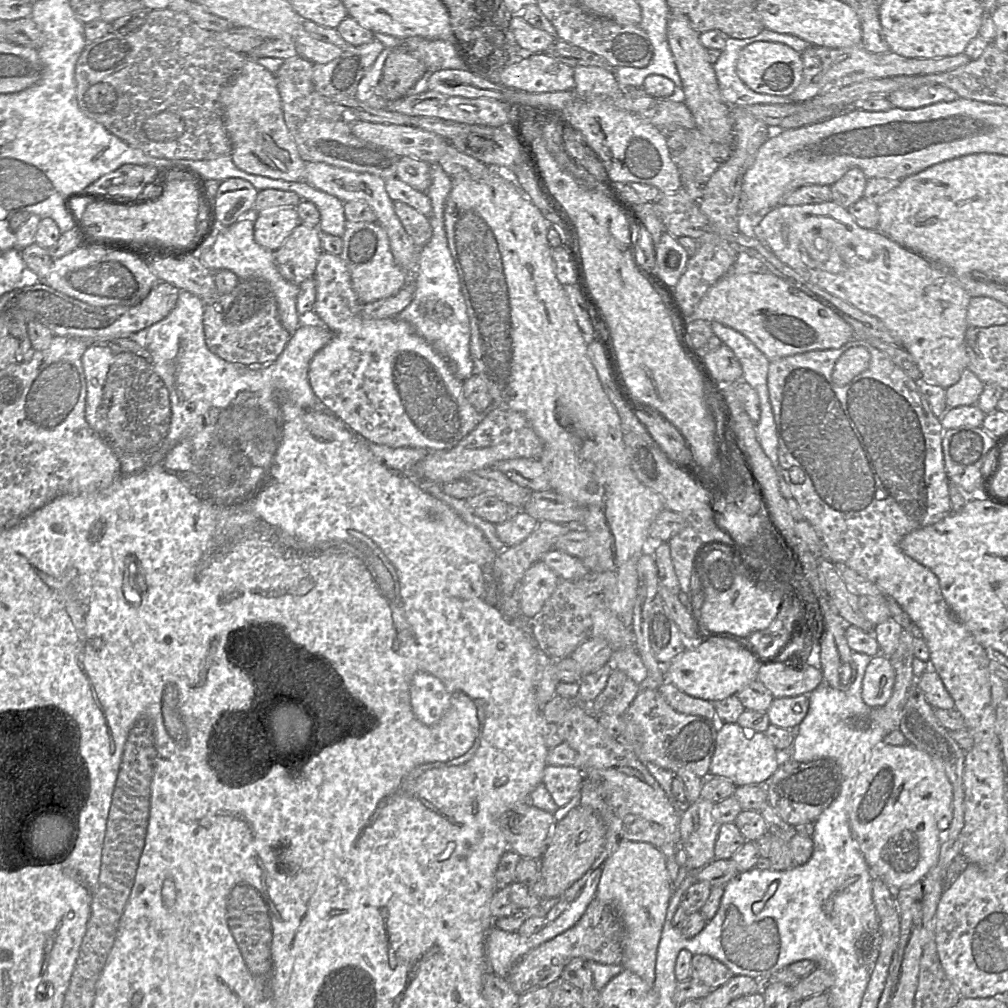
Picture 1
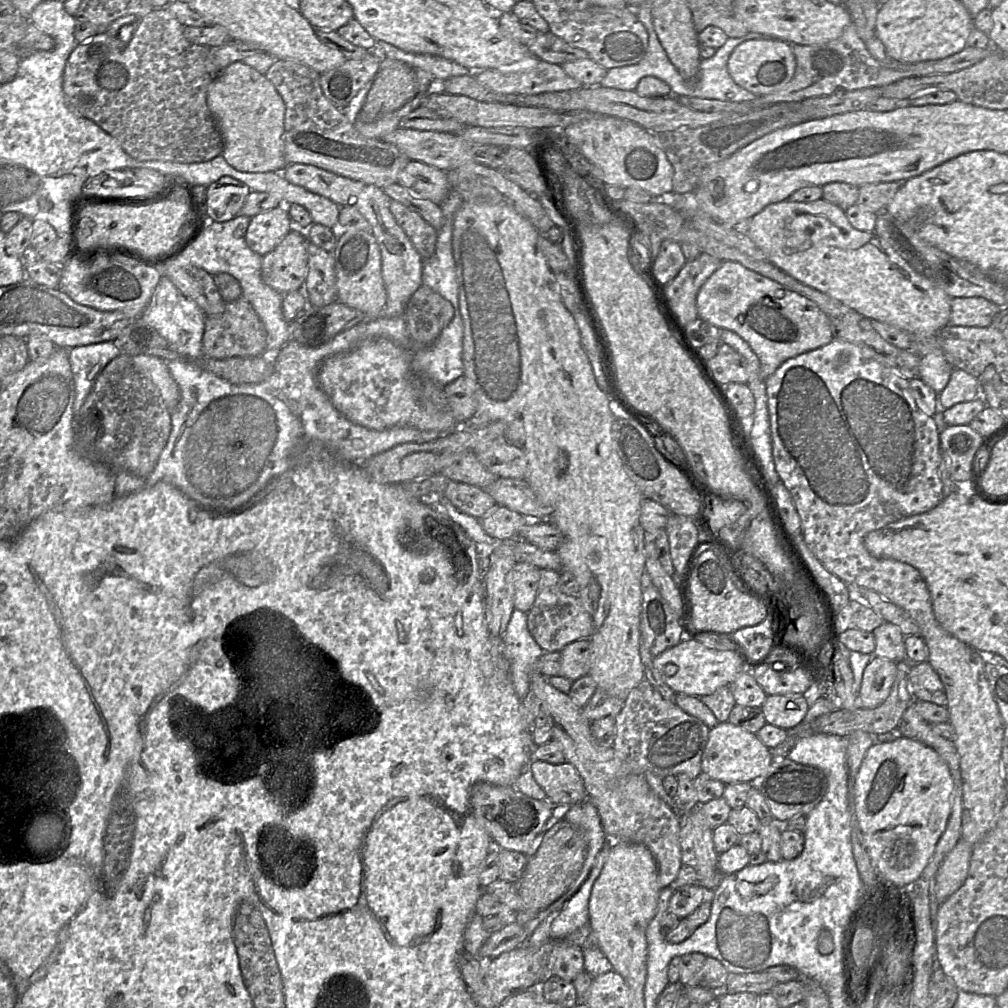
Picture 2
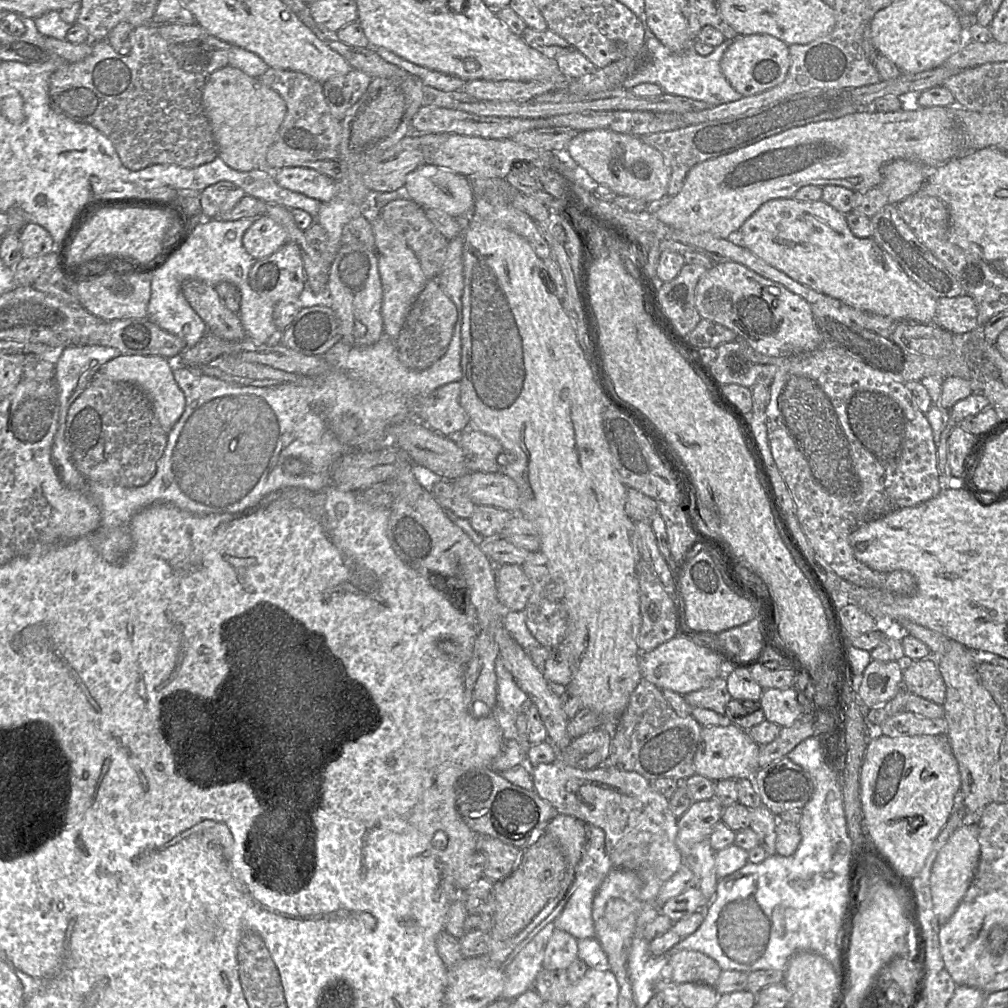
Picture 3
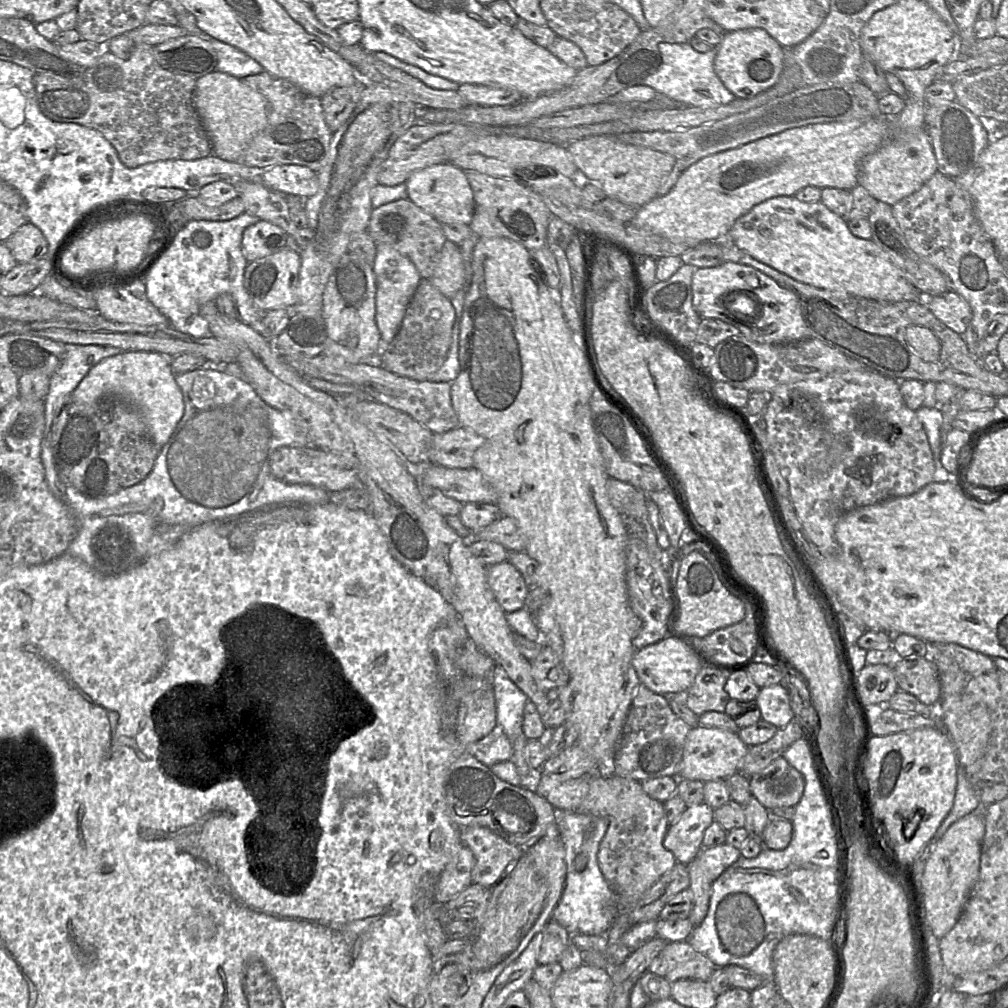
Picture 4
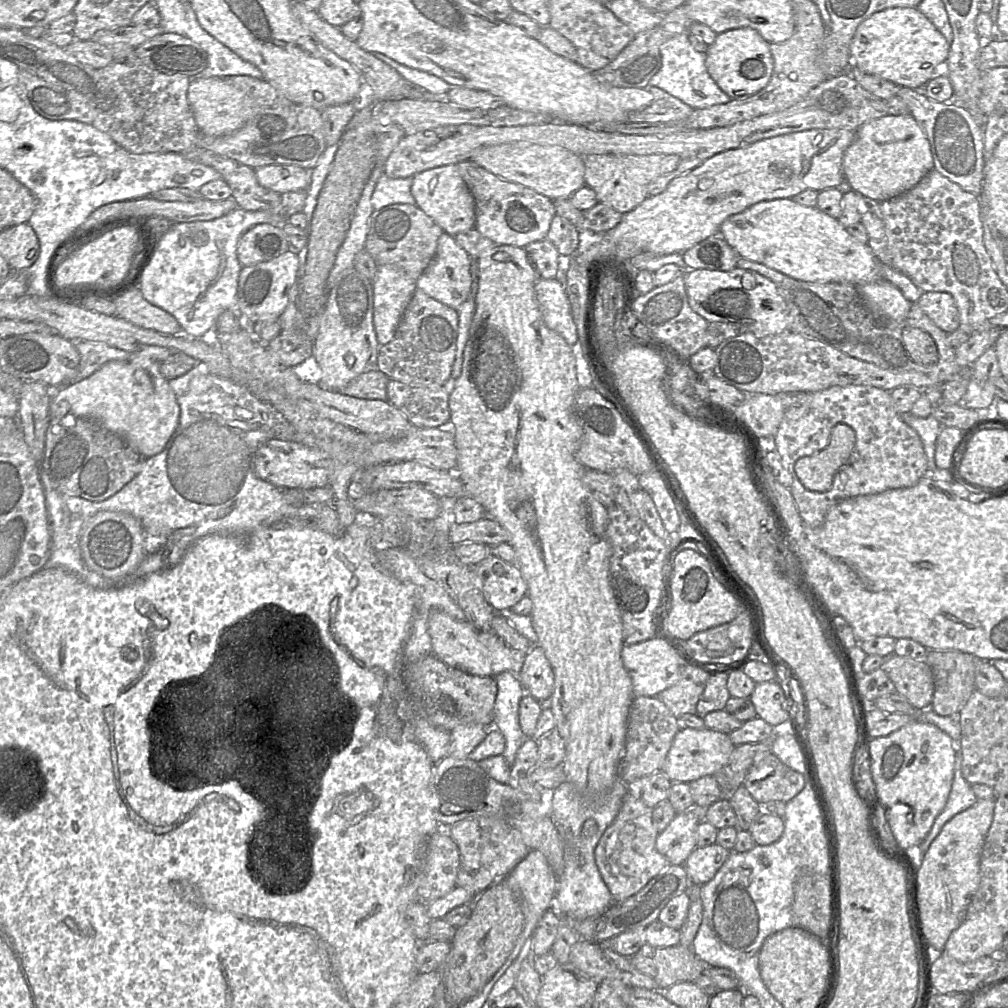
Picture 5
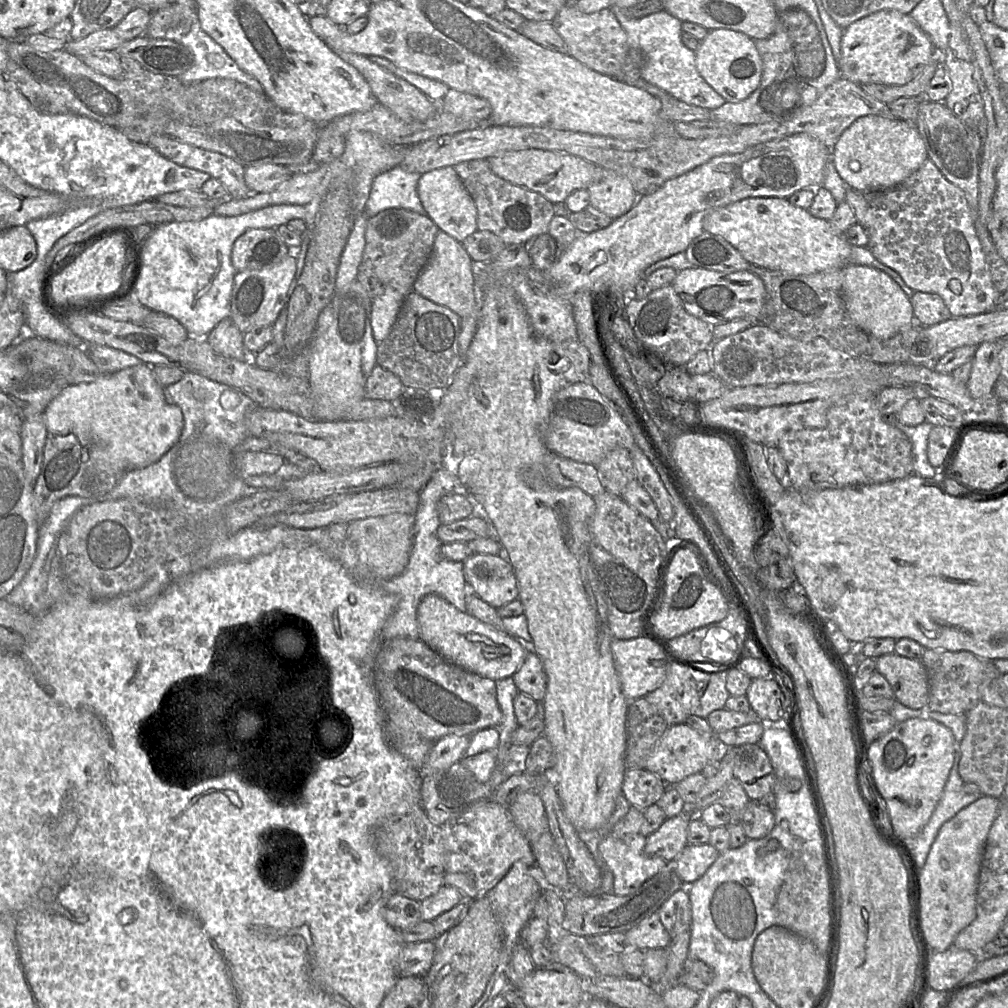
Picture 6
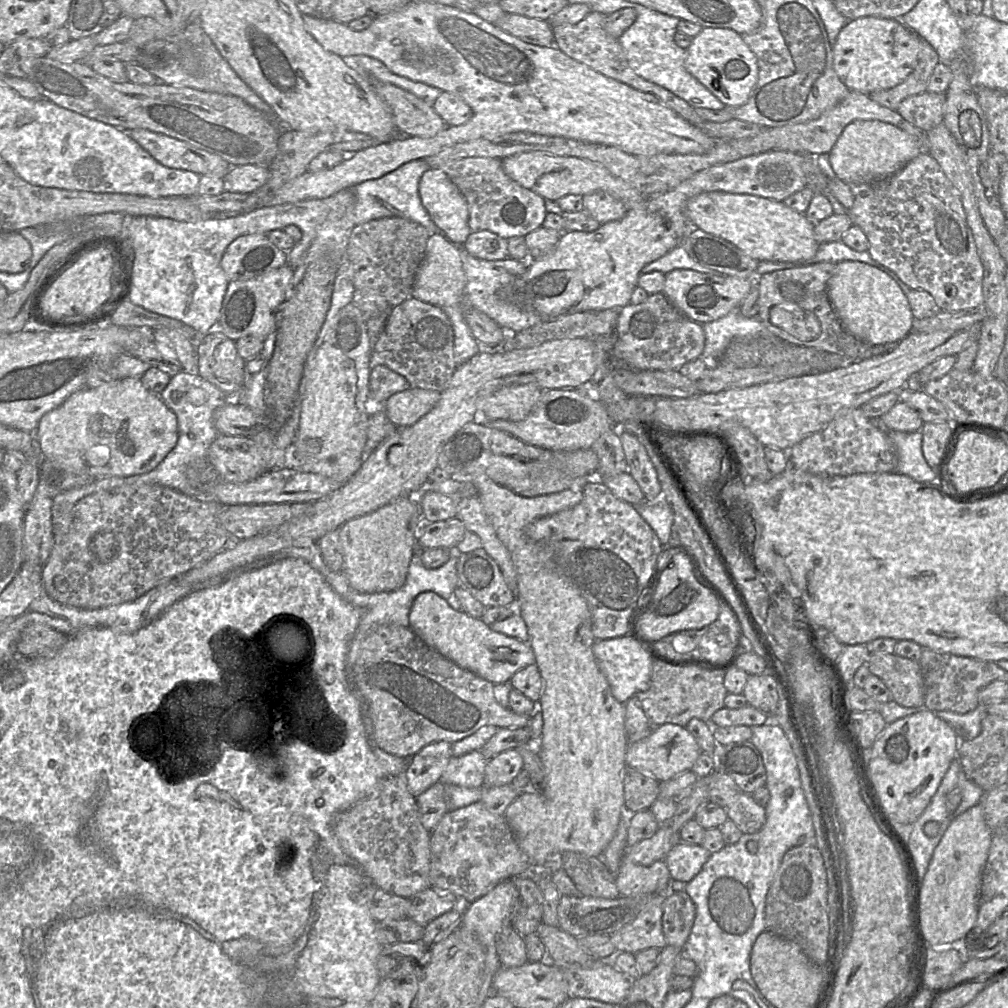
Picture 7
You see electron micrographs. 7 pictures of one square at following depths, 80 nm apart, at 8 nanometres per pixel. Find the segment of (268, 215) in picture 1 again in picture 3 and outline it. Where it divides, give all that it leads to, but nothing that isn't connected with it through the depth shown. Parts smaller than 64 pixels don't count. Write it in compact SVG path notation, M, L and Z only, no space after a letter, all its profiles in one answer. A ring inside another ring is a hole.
M266 214L258 217L243 236L243 246L255 260L272 255L287 242L285 229Z

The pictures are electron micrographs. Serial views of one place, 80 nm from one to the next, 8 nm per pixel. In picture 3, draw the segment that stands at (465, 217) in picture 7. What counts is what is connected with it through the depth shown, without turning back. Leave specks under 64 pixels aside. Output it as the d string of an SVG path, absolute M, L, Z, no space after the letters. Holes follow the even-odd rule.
M424 164L408 174L405 181L405 195L422 208L442 211L452 218L467 217L472 214L474 196L468 177L450 170Z

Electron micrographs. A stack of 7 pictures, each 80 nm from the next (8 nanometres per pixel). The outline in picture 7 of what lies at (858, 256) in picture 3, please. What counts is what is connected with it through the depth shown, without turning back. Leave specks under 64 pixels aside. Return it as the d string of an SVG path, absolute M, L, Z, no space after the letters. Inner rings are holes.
M703 192L688 200L686 216L693 228L731 242L757 261L805 264L812 262L819 247L814 237L815 223L810 222L804 213L786 206L783 201L749 194Z

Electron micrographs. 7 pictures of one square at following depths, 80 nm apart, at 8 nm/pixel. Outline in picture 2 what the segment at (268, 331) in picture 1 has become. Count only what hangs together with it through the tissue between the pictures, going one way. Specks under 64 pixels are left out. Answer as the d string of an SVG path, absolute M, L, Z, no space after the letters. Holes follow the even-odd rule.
M244 298L226 303L223 313L205 317L203 356L214 359L254 357L267 351L267 332L251 304Z

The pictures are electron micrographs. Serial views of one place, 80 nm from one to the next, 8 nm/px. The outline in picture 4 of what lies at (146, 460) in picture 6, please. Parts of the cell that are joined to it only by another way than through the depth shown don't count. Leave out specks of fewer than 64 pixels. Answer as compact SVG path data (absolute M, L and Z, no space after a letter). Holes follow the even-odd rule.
M126 351L93 366L70 396L69 402L97 403L110 397L130 399L138 408L152 441L162 448L184 414L184 398L175 381L170 358L157 352Z

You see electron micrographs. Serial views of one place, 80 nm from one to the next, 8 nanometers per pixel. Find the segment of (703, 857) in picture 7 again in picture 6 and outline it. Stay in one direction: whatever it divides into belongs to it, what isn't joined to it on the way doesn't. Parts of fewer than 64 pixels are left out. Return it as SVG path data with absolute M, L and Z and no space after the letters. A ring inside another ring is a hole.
M688 844L673 863L669 863L685 885L701 878L719 857L720 852L710 844Z

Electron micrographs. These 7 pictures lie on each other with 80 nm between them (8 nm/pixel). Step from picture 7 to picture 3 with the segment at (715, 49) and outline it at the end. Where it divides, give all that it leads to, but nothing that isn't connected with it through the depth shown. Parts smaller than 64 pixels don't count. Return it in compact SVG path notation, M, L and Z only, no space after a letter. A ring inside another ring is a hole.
M768 34L737 35L720 60L722 74L743 97L779 85L785 79L789 66L789 45Z

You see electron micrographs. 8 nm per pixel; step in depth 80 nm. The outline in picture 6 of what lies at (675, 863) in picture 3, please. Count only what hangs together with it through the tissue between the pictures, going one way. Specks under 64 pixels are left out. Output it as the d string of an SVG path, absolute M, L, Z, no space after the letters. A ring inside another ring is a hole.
M631 806L628 813L617 822L607 836L598 845L598 853L613 874L613 893L626 896L635 892L648 879L671 866L659 857L647 857L644 854L646 836L641 833L643 810Z

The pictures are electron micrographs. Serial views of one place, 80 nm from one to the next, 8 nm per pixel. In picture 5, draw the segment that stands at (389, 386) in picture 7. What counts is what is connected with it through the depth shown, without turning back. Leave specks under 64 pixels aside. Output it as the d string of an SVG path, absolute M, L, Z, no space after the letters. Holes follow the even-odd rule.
M371 369L357 376L336 392L359 399L387 401L389 378L379 369Z

